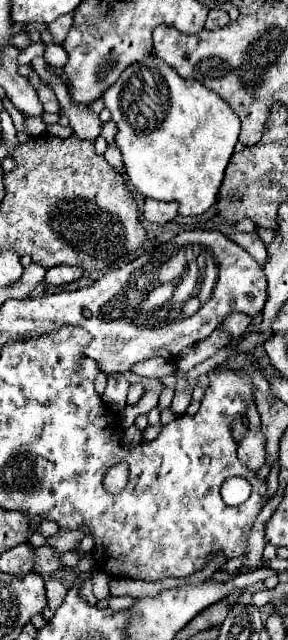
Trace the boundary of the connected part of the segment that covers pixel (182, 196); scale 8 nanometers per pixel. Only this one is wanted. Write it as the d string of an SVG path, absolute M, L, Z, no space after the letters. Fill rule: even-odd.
M148 56L148 60L142 60L140 64L130 64L120 74L120 80L104 92L102 100L116 122L116 144L122 150L126 176L134 190L148 198L180 202L180 216L204 214L216 202L224 170L234 152L234 144L238 142L240 120L232 112L230 104L226 104L226 100L216 96L210 88L204 88L204 84L184 80L172 66L164 66L164 62L156 56Z

